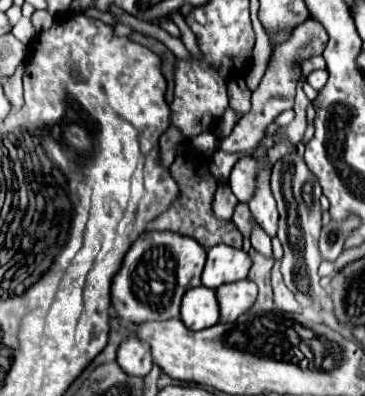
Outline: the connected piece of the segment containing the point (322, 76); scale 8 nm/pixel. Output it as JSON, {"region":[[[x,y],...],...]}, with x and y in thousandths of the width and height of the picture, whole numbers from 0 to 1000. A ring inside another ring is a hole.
{"region":[[[888,174],[855,179],[855,184],[838,194],[838,205],[871,230],[871,225],[882,225],[882,220],[893,215],[893,205],[899,205],[899,179],[888,179]]]}

